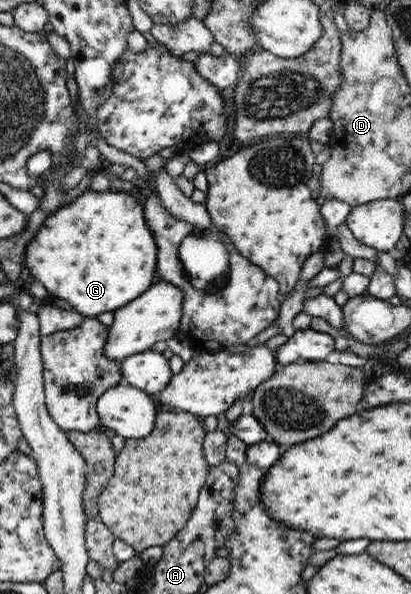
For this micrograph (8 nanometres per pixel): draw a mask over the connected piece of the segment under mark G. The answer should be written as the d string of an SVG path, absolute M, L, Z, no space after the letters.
M86 189L73 201L56 209L56 213L46 217L34 239L26 245L24 253L24 266L34 281L44 286L48 300L62 302L83 316L95 316L124 307L156 281L154 236L144 220L142 203L126 192L97 192Z

